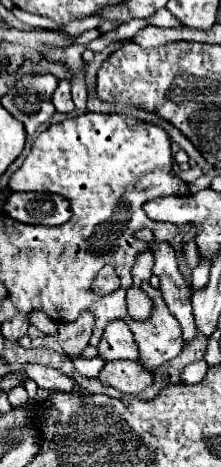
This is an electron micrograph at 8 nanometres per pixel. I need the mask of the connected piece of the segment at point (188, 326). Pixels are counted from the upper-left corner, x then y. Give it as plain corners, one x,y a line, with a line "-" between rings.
155,242
153,254
155,254
153,274
157,274
161,278
163,300
167,302
169,312
181,324
183,340
191,342
197,336
197,328
193,322
193,306
191,306
193,290
181,275
175,250
169,242

